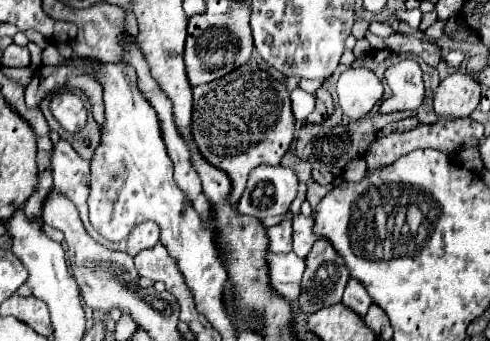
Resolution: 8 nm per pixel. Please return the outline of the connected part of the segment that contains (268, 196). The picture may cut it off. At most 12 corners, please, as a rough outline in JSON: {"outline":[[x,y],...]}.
{"outline":[[259,166],[237,208],[285,214],[297,196],[291,168]]}

